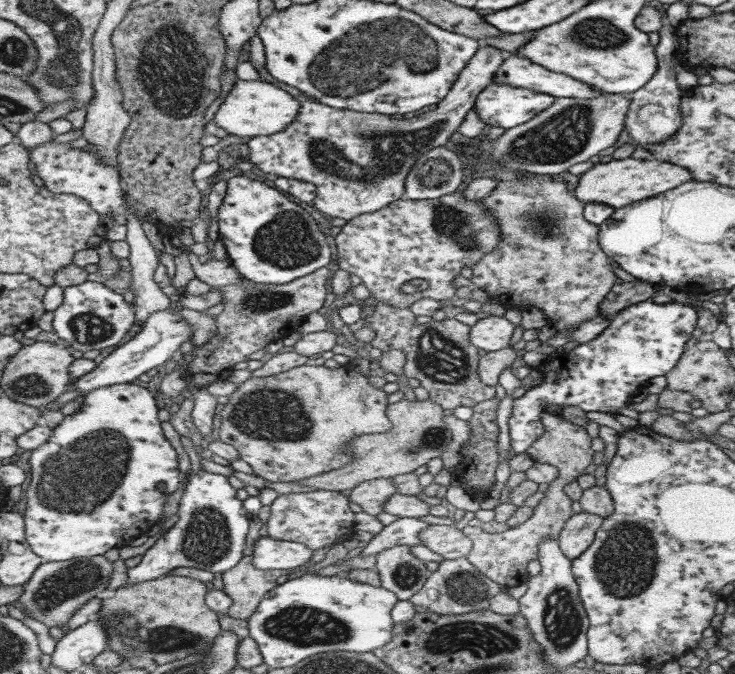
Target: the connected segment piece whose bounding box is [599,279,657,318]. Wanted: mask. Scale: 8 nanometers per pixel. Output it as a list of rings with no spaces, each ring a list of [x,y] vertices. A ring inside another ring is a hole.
[[[640,279],[615,284],[600,303],[599,311],[604,317],[614,316],[630,304],[638,304],[638,302],[651,299],[656,289],[657,285]]]

